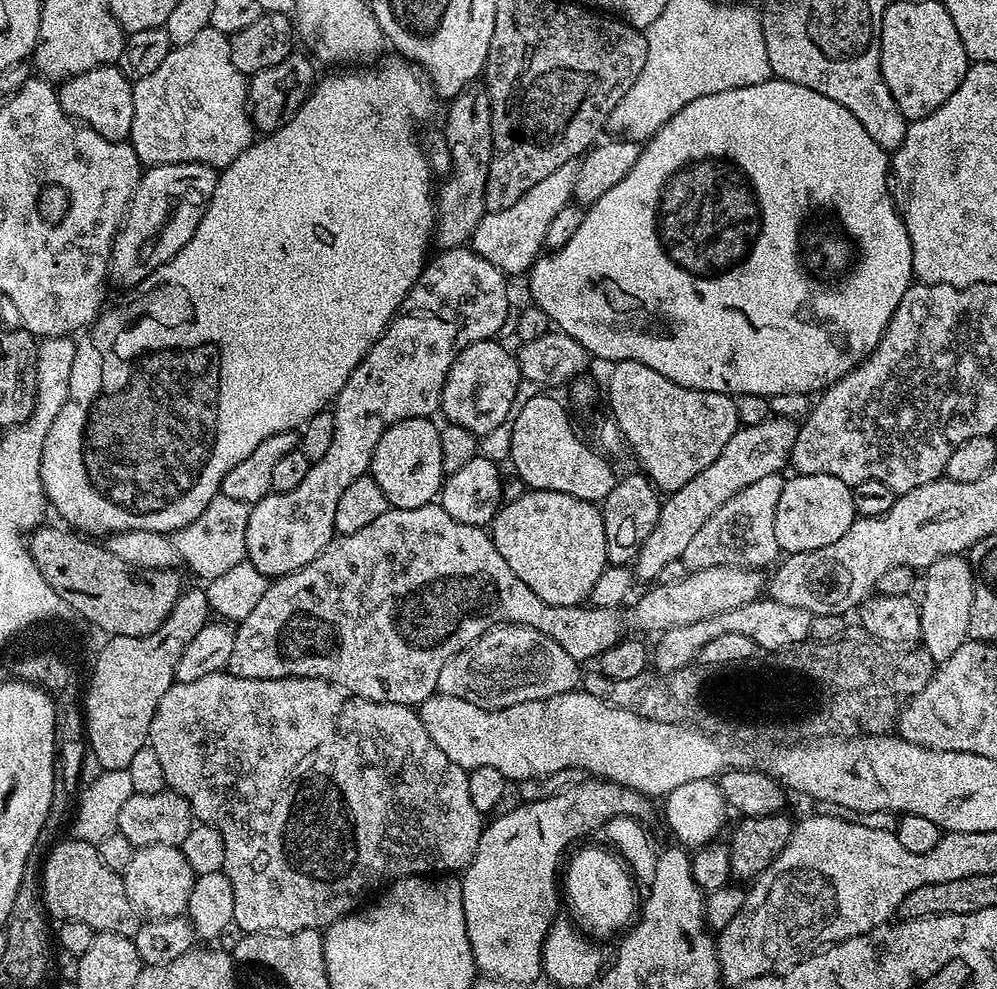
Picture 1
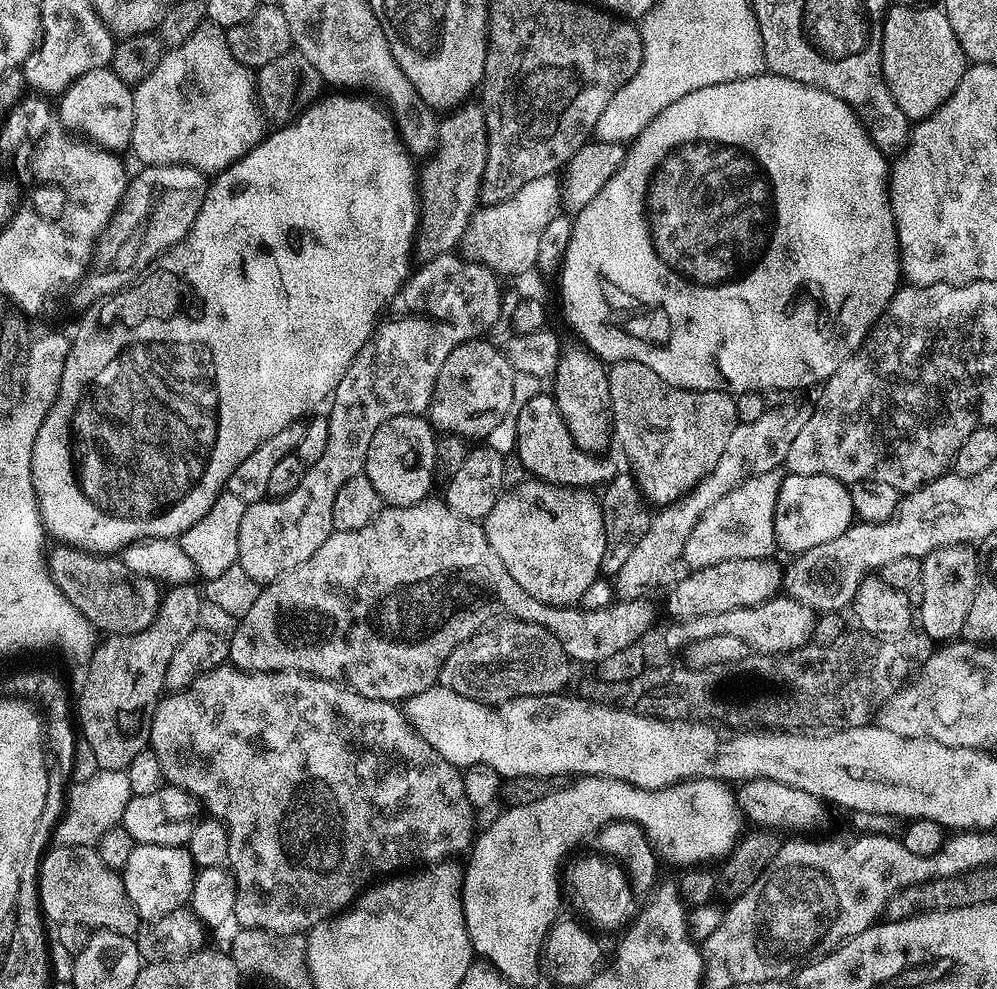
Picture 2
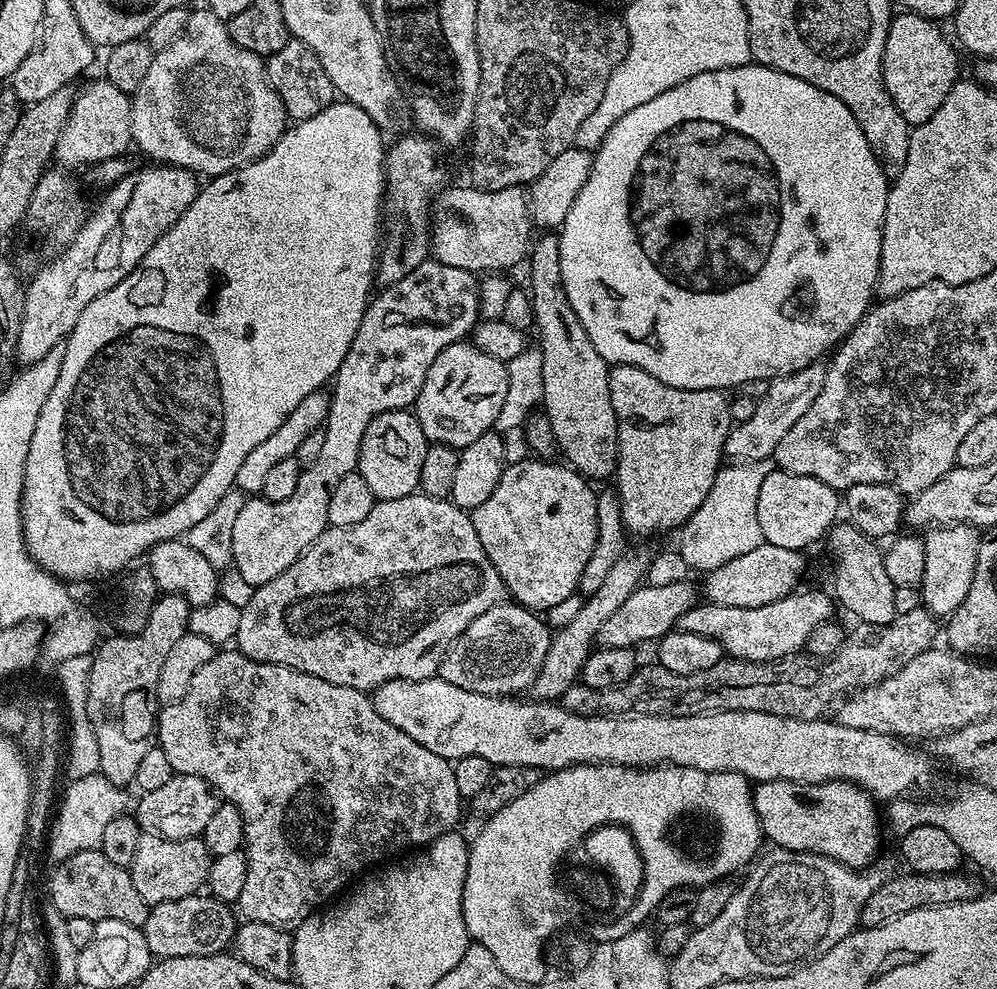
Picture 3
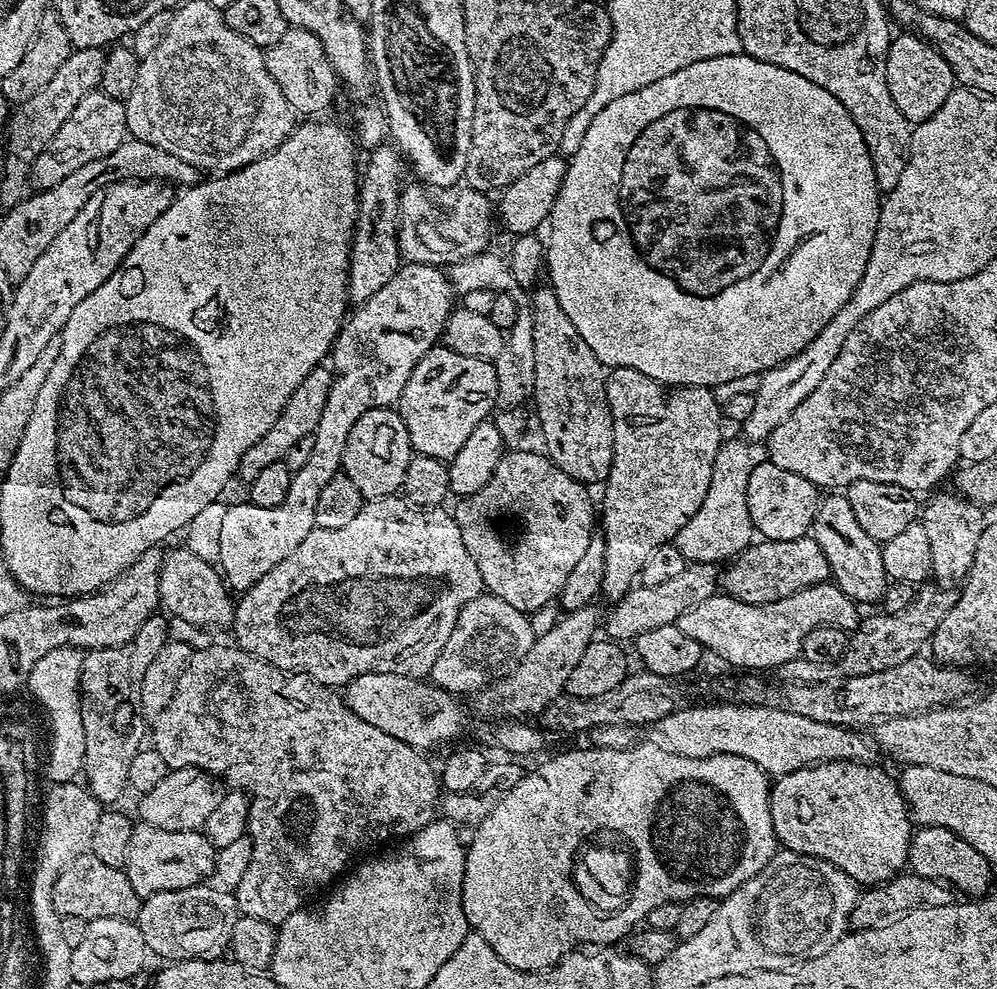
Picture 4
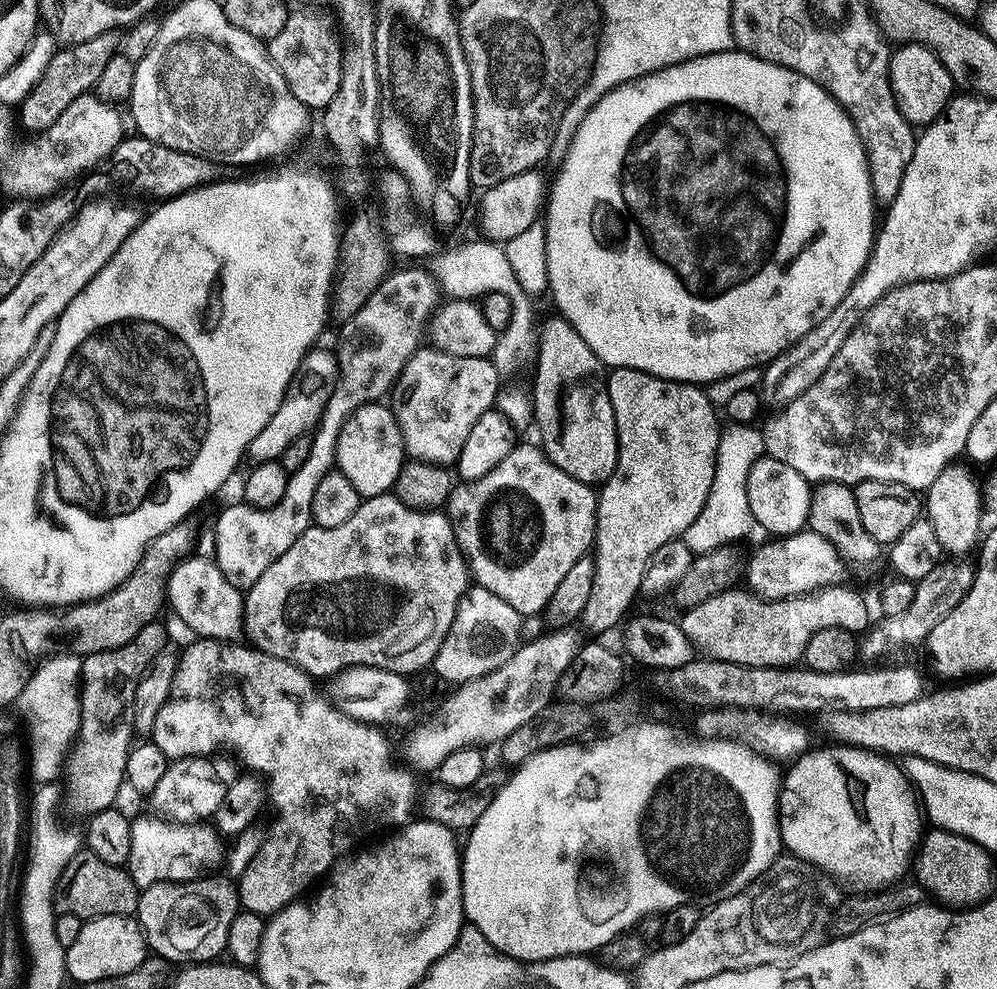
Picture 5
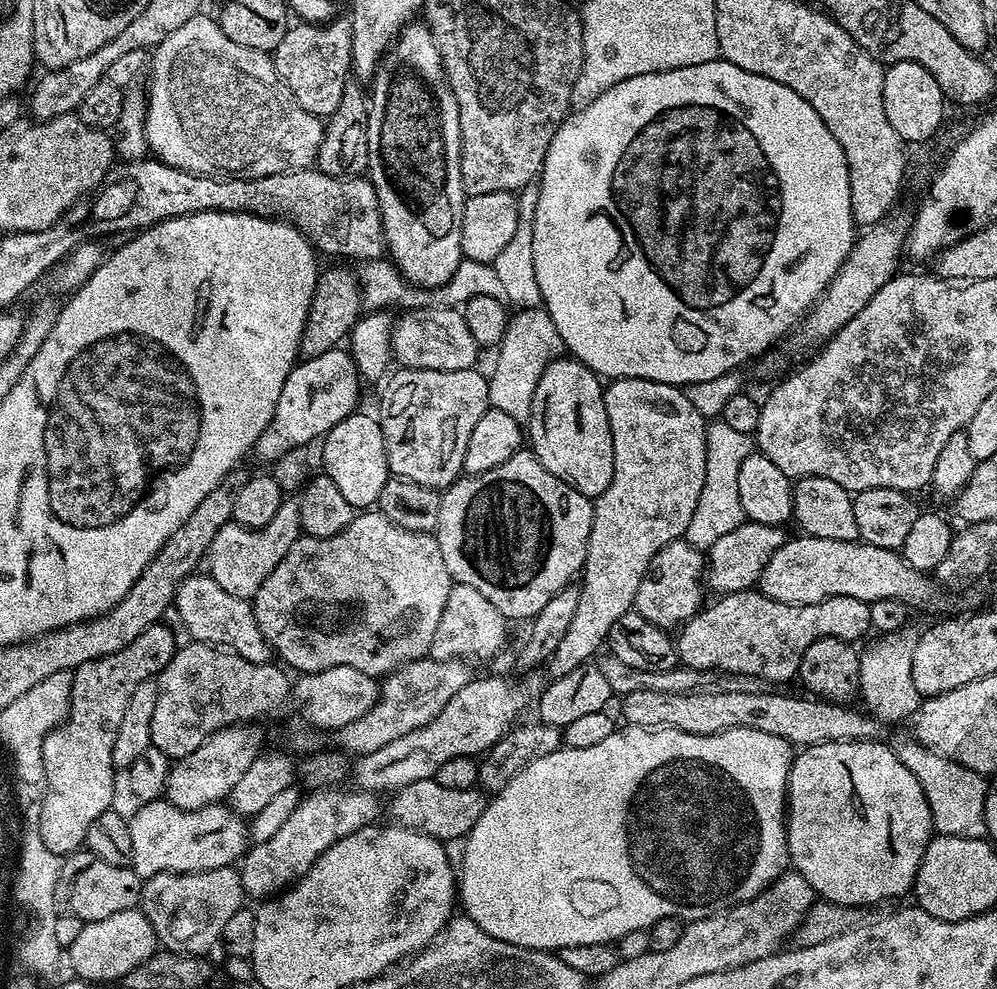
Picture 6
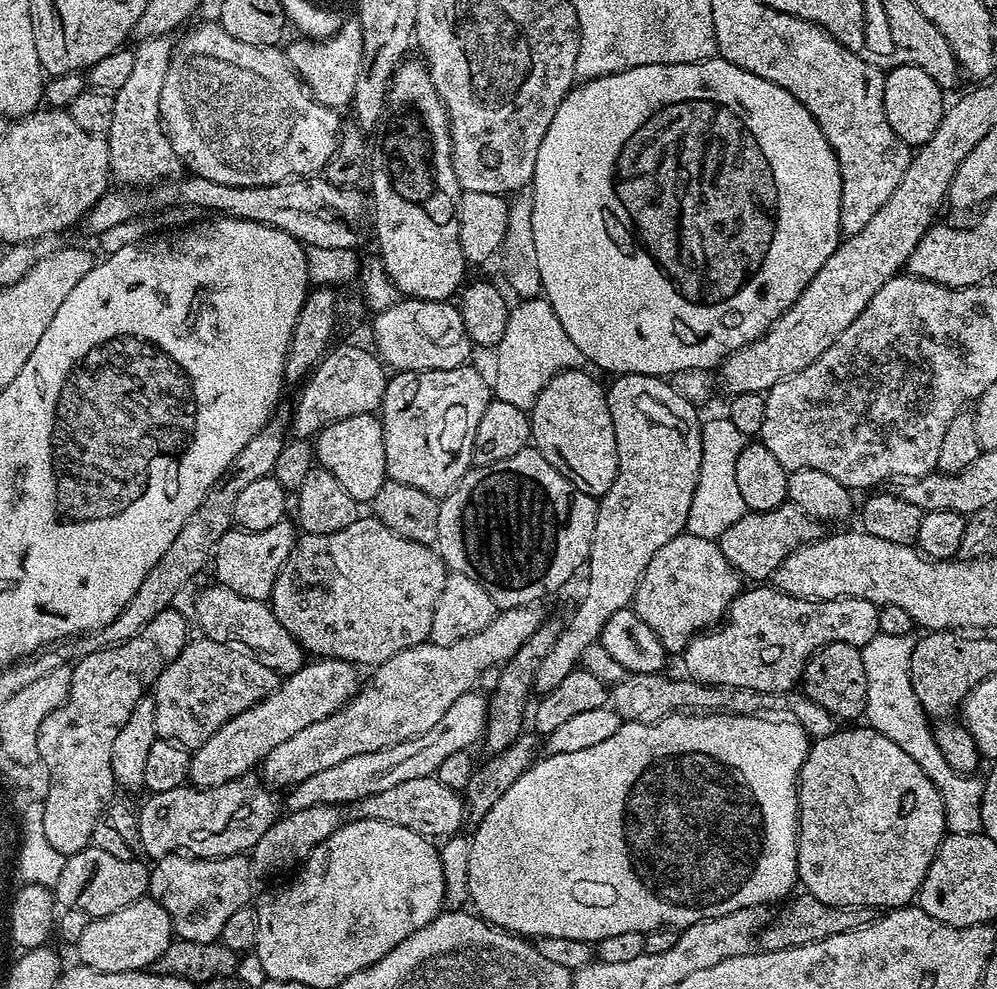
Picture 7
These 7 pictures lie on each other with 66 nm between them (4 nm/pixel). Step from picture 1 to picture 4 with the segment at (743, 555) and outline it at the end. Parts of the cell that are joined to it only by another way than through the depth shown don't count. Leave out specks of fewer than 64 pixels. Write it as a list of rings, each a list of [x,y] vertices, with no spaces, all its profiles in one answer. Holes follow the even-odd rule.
[[[725,439],[721,443],[718,458],[714,458],[714,474],[710,474],[710,490],[706,490],[706,498],[702,498],[698,514],[678,530],[674,543],[685,561],[719,565],[720,560],[731,561],[753,543],[754,529],[746,506],[746,486],[750,486],[754,466],[768,459],[768,449],[763,443],[739,439]]]

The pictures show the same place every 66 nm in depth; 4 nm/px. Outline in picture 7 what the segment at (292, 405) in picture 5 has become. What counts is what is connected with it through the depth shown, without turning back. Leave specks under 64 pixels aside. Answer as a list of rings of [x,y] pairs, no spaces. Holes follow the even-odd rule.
[[[338,344],[299,385],[300,397],[296,400],[296,409],[293,407],[290,412],[293,437],[315,437],[325,424],[333,424],[342,418],[354,418],[358,414],[372,414],[383,405],[390,376],[380,357],[375,351],[368,349],[367,352],[356,344]]]

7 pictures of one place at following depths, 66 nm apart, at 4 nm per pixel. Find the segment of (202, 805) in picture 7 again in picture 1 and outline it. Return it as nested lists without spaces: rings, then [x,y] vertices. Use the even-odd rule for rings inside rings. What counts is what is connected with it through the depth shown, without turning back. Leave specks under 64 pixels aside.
[[[155,844],[137,848],[130,866],[123,872],[126,898],[135,906],[141,917],[148,920],[165,920],[185,915],[190,902],[190,890],[196,881],[190,862],[186,862],[183,852],[177,846]]]

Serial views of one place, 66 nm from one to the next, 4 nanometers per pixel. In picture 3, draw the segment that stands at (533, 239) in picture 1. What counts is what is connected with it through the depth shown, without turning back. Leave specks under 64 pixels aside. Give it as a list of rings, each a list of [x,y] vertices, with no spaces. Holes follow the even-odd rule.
[[[475,186],[467,187],[445,187],[435,197],[436,221],[432,224],[431,259],[473,274],[512,268],[519,260],[523,261],[530,251],[530,237],[534,232],[530,200],[525,189],[483,192]]]

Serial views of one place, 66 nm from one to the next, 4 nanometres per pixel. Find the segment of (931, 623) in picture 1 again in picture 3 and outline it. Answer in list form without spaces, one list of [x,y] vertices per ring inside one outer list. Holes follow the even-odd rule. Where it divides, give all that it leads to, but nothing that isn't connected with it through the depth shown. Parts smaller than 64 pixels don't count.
[[[953,524],[933,527],[927,535],[923,537],[926,570],[918,591],[923,607],[937,618],[947,618],[958,610],[958,606],[962,606],[966,594],[970,594],[981,533],[971,524]]]

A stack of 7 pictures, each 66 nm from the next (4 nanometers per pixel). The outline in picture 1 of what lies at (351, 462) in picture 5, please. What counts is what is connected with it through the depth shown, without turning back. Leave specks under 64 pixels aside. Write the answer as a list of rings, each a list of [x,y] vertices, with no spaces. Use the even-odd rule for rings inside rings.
[[[415,416],[400,420],[394,426],[385,428],[382,438],[378,438],[378,446],[374,446],[370,475],[378,486],[382,486],[382,494],[386,494],[389,505],[402,510],[414,510],[418,506],[433,503],[439,497],[441,487],[446,479],[442,466],[442,442],[440,428],[432,425],[431,419]]]

